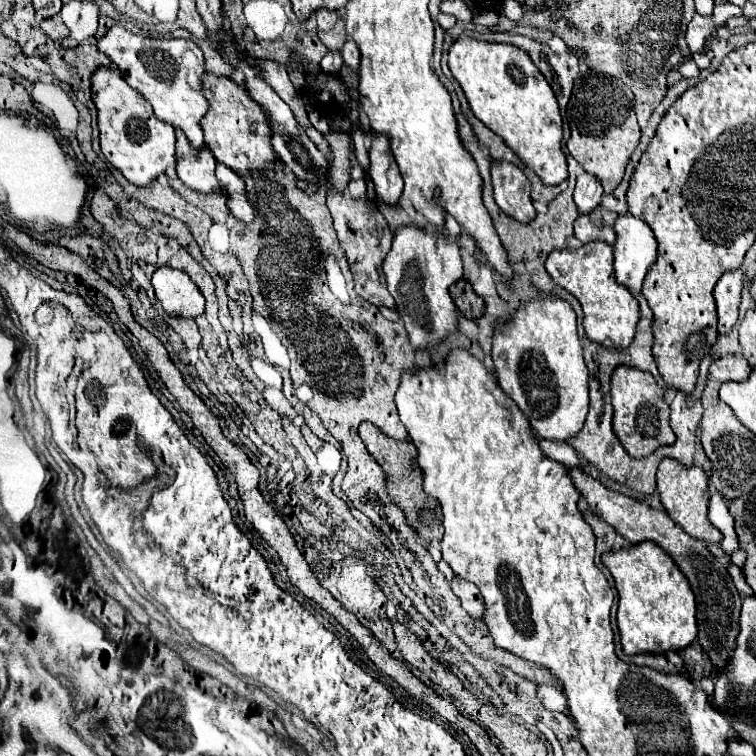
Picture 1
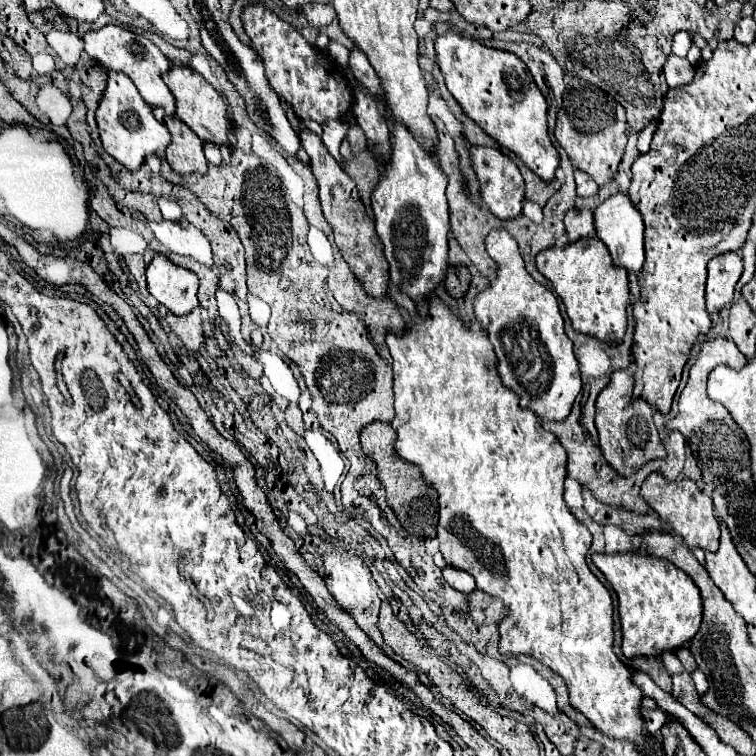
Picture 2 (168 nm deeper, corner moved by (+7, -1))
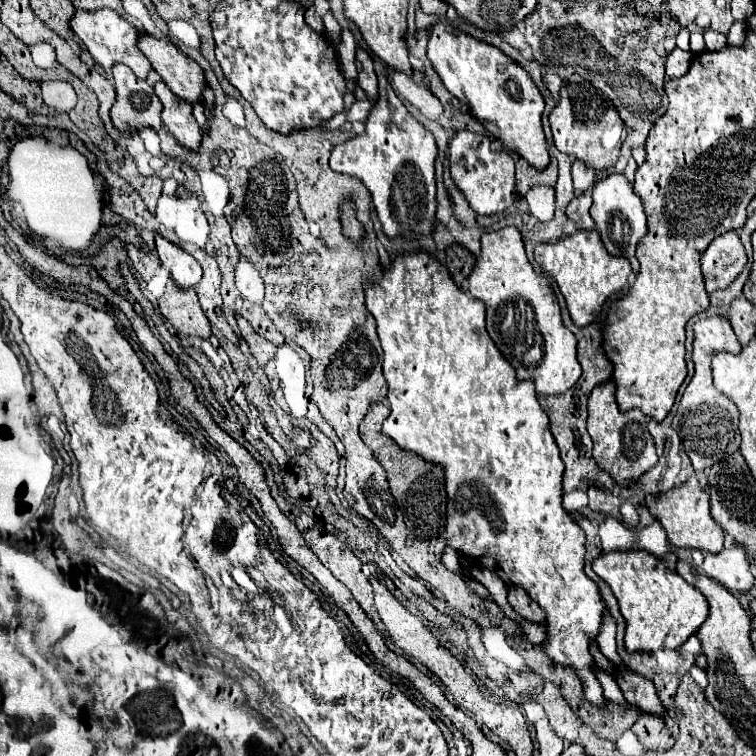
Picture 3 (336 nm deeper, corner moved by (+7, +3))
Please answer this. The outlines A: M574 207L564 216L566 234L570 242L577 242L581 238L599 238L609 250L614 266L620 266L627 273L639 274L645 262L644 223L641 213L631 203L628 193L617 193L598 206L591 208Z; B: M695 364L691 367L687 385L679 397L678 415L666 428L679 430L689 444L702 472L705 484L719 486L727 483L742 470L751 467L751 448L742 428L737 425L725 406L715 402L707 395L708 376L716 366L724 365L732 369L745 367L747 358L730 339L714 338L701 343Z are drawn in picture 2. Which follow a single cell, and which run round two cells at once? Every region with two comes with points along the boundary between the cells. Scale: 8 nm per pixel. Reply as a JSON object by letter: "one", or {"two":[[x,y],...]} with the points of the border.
{"A":{"two":[[593,208],[593,227],[596,236]]},"B":"one"}

